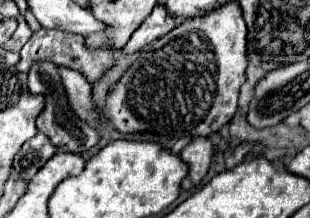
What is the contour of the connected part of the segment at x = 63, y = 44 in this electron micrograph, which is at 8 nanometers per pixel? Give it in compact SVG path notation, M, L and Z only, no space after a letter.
M40 28L36 32L32 32L30 40L22 46L20 50L20 60L16 65L17 72L28 73L30 68L37 62L50 61L54 64L64 64L72 70L82 72L82 76L90 82L96 84L116 62L116 50L110 46L104 48L88 48L84 36L80 34L72 34L72 32L60 32L60 30L48 30L48 28Z

